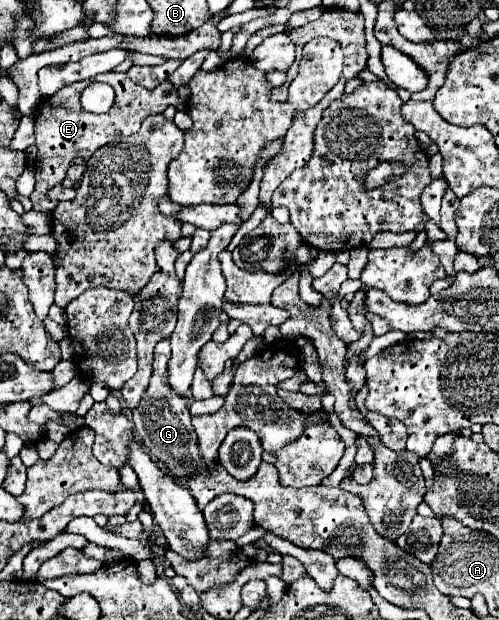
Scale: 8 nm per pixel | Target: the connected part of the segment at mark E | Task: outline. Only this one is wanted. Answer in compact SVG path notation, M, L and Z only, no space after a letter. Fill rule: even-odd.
M117 73L98 74L98 81L108 83L116 93L112 109L108 113L104 113L104 115L86 113L80 107L80 95L82 95L84 87L88 85L88 81L74 83L74 87L62 89L54 97L48 97L48 99L44 99L40 103L40 111L36 115L36 147L38 147L38 157L36 157L36 167L34 167L34 171L36 171L36 187L34 187L32 195L30 195L32 207L36 211L56 209L58 201L48 201L46 193L54 185L62 183L72 159L76 159L76 157L88 159L88 157L92 157L92 153L98 147L108 145L108 143L116 143L116 141L120 141L120 139L124 139L128 135L138 133L144 117L148 117L150 113L162 113L170 105L174 105L176 111L184 109L184 103L180 101L178 91L168 81L160 83L154 91L148 91L148 89L136 85L130 77L121 77L121 74Z

